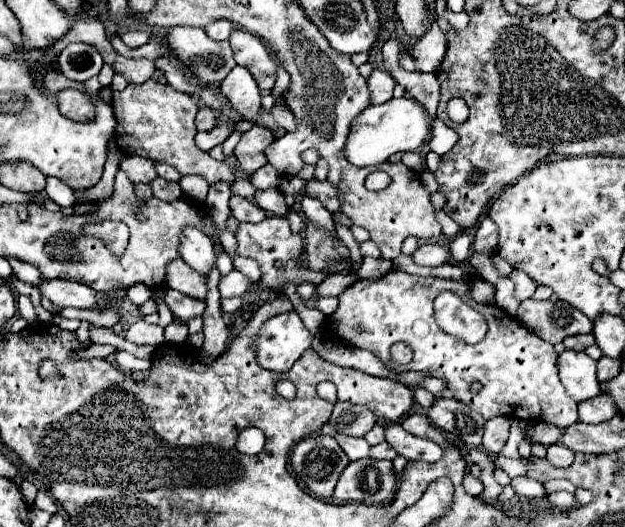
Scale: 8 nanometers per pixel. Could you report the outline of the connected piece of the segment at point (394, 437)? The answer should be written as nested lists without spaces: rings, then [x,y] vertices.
[[[389,424],[385,428],[385,440],[397,454],[405,456],[407,460],[437,462],[443,454],[443,450],[435,442],[431,442],[429,438],[409,434],[407,430],[403,430],[401,424]]]

